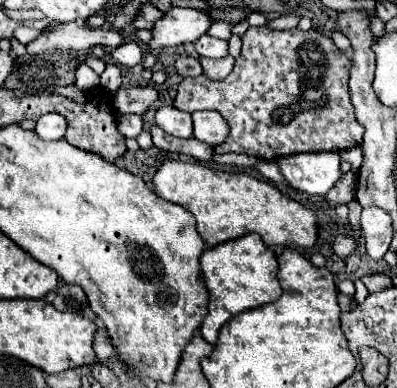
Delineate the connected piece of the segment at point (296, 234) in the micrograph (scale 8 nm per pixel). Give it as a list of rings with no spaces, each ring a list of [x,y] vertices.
[[[165,162],[153,176],[153,192],[169,202],[187,208],[197,220],[197,232],[205,246],[217,246],[249,232],[261,234],[267,246],[311,248],[317,242],[315,214],[303,204],[283,196],[271,182],[257,180],[249,174],[219,172],[205,164]]]

